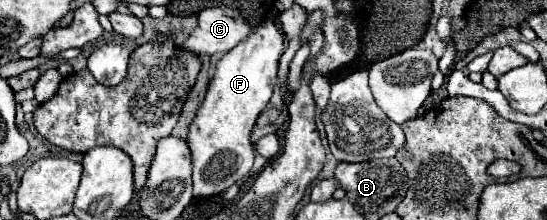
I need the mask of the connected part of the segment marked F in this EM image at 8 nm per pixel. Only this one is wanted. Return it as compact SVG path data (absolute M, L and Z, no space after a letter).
M264 19L250 39L242 41L218 61L216 73L210 79L206 97L190 123L186 139L192 155L194 197L216 197L250 173L254 163L254 145L250 139L252 127L272 97L282 47L284 39L278 27Z

